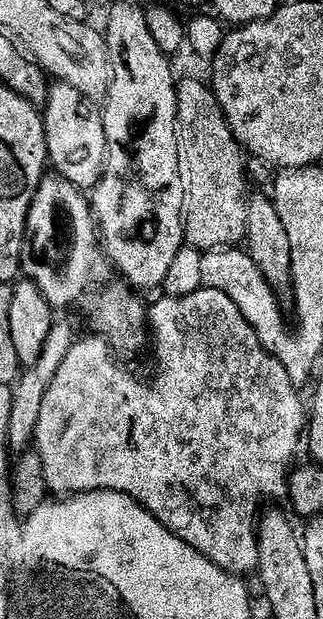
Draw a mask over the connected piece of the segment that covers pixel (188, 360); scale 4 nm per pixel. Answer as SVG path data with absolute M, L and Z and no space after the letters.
M204 287L204 288L203 288L203 289L201 289L201 290L199 290L199 291L195 291L195 292L194 292L194 293L190 293L190 297L170 297L170 296L169 296L169 295L164 295L164 296L163 296L163 297L160 297L160 300L158 300L158 301L157 301L157 303L156 303L156 304L154 304L154 305L153 305L153 304L151 304L151 307L150 307L150 310L149 310L149 312L148 312L148 321L149 321L149 324L150 324L150 335L151 335L151 338L152 338L152 339L153 339L153 340L154 340L154 347L155 347L155 343L156 343L156 355L157 355L157 357L158 357L158 358L160 358L160 359L164 359L164 360L162 360L162 361L161 361L161 363L160 363L160 372L158 372L158 373L157 373L157 375L156 375L156 380L154 380L154 381L153 381L153 383L143 383L143 381L142 381L142 380L140 380L140 379L139 379L139 377L138 377L138 376L136 376L136 375L131 375L131 373L130 373L130 372L128 372L128 371L127 371L127 369L126 369L126 368L124 368L124 367L119 367L119 365L118 365L118 364L116 364L116 362L118 362L118 359L117 359L117 356L116 356L116 355L115 355L115 354L114 354L114 352L113 352L113 350L112 350L112 348L111 348L111 347L109 347L109 346L108 346L108 341L107 341L107 339L105 339L105 338L103 338L103 337L91 337L91 338L92 338L92 339L84 339L84 337L80 337L80 338L77 338L77 340L76 340L76 342L75 342L75 343L73 343L73 344L72 344L72 348L71 348L71 349L70 349L70 353L66 353L66 357L62 357L62 365L58 365L58 371L57 371L57 372L56 372L56 373L54 373L54 381L50 381L50 389L46 389L46 397L45 397L45 398L44 398L44 400L43 400L43 401L42 401L42 413L41 413L41 415L39 415L39 417L38 417L38 429L37 429L37 430L36 430L36 438L35 438L35 440L34 440L34 450L35 450L35 452L36 452L36 455L37 455L37 456L38 456L38 458L40 458L40 460L41 460L41 461L42 461L42 473L43 473L43 474L44 474L44 481L45 481L45 483L46 483L46 485L47 485L47 486L48 486L48 489L49 489L49 492L51 492L51 494L52 494L52 495L53 495L53 496L56 496L56 497L67 497L67 496L69 496L69 495L81 495L81 494L82 494L82 493L86 493L86 492L87 492L87 491L117 491L117 492L118 492L118 493L126 493L126 494L127 494L127 495L129 495L129 496L130 496L130 498L132 498L132 499L133 499L133 500L134 500L134 501L138 501L138 502L139 502L139 503L140 503L140 504L141 504L141 505L143 505L143 506L144 506L144 508L146 508L146 509L147 509L147 511L148 511L148 512L150 512L150 514L152 514L152 515L153 515L153 517L155 517L155 518L156 518L156 520L158 520L158 522L159 522L159 523L161 523L161 524L162 524L162 526L164 526L164 527L165 527L165 528L166 528L166 529L170 529L170 533L174 533L174 534L175 534L175 535L176 535L176 536L178 536L178 538L179 538L179 539L181 539L181 540L182 540L182 541L186 541L186 545L190 545L190 546L191 546L191 547L193 547L193 548L194 548L194 549L198 549L198 553L202 553L202 557L206 557L206 558L207 558L207 559L209 559L209 560L210 560L210 562L211 562L211 563L213 563L213 564L214 564L214 565L218 565L218 566L219 566L219 567L220 567L220 568L222 568L222 570L223 570L223 571L224 571L224 572L226 572L226 574L228 574L228 575L230 575L230 576L233 576L233 577L247 577L247 576L246 576L246 575L248 575L248 574L250 574L250 573L251 573L251 571L252 571L252 574L253 574L253 572L255 572L255 571L256 571L256 570L257 570L257 568L259 568L259 565L260 565L260 558L259 558L259 557L258 557L258 516L259 516L259 515L260 515L260 514L261 514L261 511L262 511L262 506L261 506L261 507L260 507L260 502L262 502L262 501L263 501L263 499L281 499L281 500L283 500L283 499L284 499L284 498L285 498L285 496L287 496L287 493L288 493L288 477L289 477L289 474L290 474L290 472L291 472L291 471L292 471L292 470L293 470L293 467L294 467L294 462L293 462L293 463L292 463L292 458L294 458L294 457L295 457L295 455L296 455L296 450L298 450L298 449L299 449L299 447L300 447L300 450L301 450L301 447L302 447L302 436L303 436L303 435L304 435L304 434L305 434L305 431L306 431L306 403L305 403L305 400L304 400L304 403L303 403L303 401L302 401L302 400L300 400L300 395L301 395L301 392L300 392L300 391L299 391L299 390L298 390L298 388L296 388L296 387L295 387L295 385L294 385L294 384L292 384L292 382L291 382L291 381L290 381L290 373L286 373L286 369L285 369L285 368L284 368L284 367L283 367L283 366L282 366L282 365L281 365L281 364L280 364L280 363L279 363L279 362L278 362L278 360L276 360L276 358L275 358L275 357L274 357L274 356L273 356L273 355L271 355L271 353L270 353L270 352L269 352L269 351L267 351L267 350L266 350L266 349L265 349L265 348L264 348L264 346L263 346L263 345L262 345L262 341L258 341L258 333L254 333L254 329L253 329L253 328L252 328L252 326L251 326L251 325L250 325L250 321L246 321L246 317L242 317L242 313L241 313L241 312L240 312L240 310L239 310L239 309L238 309L238 305L234 305L234 301L230 301L230 297L226 297L226 293L222 293L222 292L221 292L221 291L219 291L219 290L218 290L218 289L210 289L210 288L209 288L209 287Z

